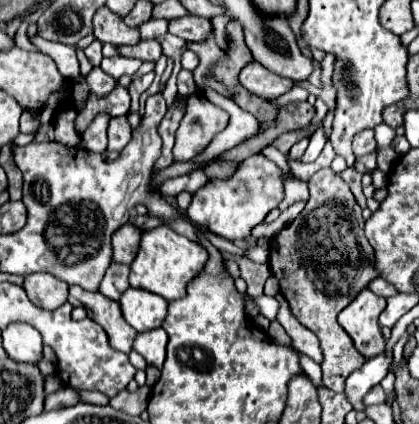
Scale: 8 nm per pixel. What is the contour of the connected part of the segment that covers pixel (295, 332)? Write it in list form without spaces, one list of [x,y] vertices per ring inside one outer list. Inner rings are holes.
[[[277,294],[275,298],[279,300],[277,320],[279,320],[279,324],[285,328],[285,332],[291,336],[293,348],[295,348],[297,352],[309,356],[309,358],[315,360],[317,364],[321,364],[321,362],[323,362],[323,352],[321,352],[321,348],[319,348],[319,340],[313,336],[311,330],[307,330],[305,326],[301,326],[301,324],[293,318],[293,314],[291,314],[291,310],[289,310],[289,304],[287,304],[287,300],[283,300],[281,294]]]

